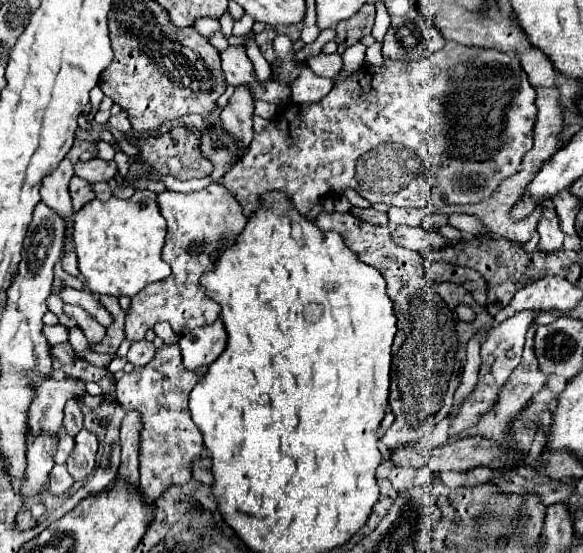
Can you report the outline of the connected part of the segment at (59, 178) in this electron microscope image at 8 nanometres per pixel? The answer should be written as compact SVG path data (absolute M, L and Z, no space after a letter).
M65 159L63 163L59 163L59 167L51 175L47 175L47 179L43 179L43 187L41 187L41 201L47 203L47 207L51 207L53 211L59 211L59 215L63 215L63 221L67 223L67 239L65 239L63 255L67 255L73 249L73 243L71 243L73 205L67 189L71 177L73 177L73 165L71 161Z

